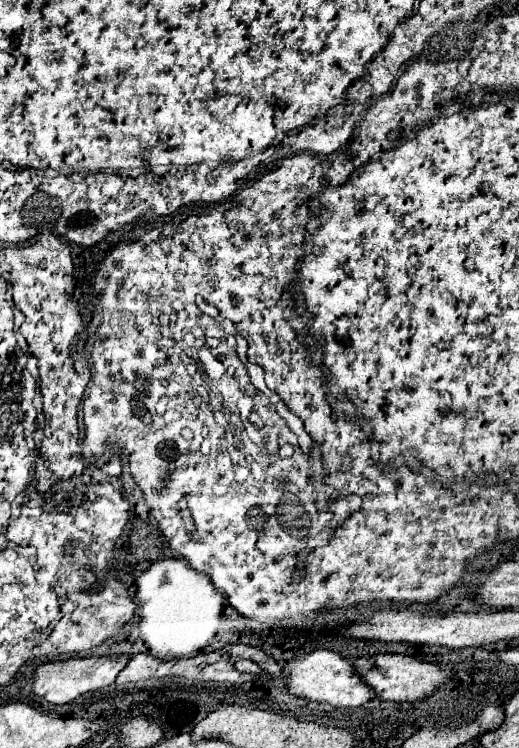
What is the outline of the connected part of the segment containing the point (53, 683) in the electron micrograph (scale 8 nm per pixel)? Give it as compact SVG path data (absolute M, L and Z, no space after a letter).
M104 656L104 658L70 658L70 660L56 660L40 664L32 674L32 692L36 696L46 698L52 704L66 704L72 702L76 696L84 692L92 692L112 684L118 672L128 664L128 656Z

